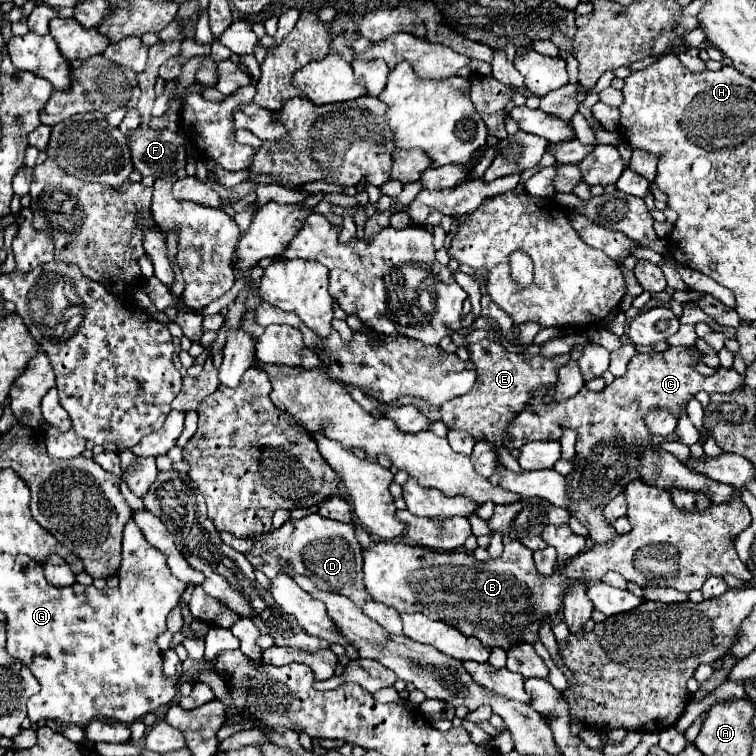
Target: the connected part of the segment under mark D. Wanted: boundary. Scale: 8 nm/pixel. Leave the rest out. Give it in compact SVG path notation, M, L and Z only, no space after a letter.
M309 514L301 520L285 522L279 530L271 530L267 534L251 538L255 540L255 544L253 550L245 556L253 566L261 566L267 578L281 574L283 564L289 560L293 562L295 572L309 576L321 590L343 594L355 604L369 600L369 592L363 584L363 550L355 536L355 524L341 524L319 514Z

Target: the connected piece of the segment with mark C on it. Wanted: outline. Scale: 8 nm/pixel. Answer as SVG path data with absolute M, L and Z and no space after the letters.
M669 346L665 352L635 354L629 362L627 374L615 378L601 392L587 390L585 386L569 400L551 404L531 404L507 426L504 445L520 449L525 442L560 440L565 428L577 432L577 444L581 444L583 458L573 460L573 472L567 474L567 488L571 492L571 514L589 530L595 544L609 544L617 534L603 518L603 506L623 492L633 480L641 480L639 474L639 450L659 448L653 442L653 434L647 430L645 416L657 408L667 410L675 418L681 418L687 402L697 392L723 392L729 394L743 384L743 376L735 370L717 368L713 376L699 374L693 364L703 364L701 354L693 346Z

